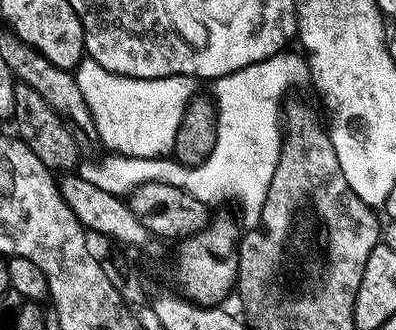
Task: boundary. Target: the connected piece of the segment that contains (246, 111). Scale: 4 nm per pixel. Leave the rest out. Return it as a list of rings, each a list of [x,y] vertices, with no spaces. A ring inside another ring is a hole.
[[[281,52],[263,62],[250,64],[230,75],[224,75],[211,83],[214,107],[216,113],[216,143],[214,152],[210,152],[212,162],[216,166],[224,166],[224,190],[228,190],[228,201],[240,209],[239,221],[245,222],[245,227],[256,226],[262,215],[262,206],[266,203],[264,186],[270,188],[271,177],[274,176],[278,164],[282,141],[282,101],[280,97],[291,88],[295,82],[309,77],[307,61],[296,54]]]

